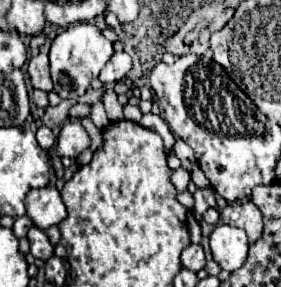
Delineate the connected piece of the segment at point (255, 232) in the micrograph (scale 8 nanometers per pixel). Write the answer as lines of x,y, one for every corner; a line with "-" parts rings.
251,199
227,205
223,209
223,219
229,225
245,229
245,233
249,237
249,243
255,243
261,237
261,233
263,233
261,211
255,207
255,203
251,203

